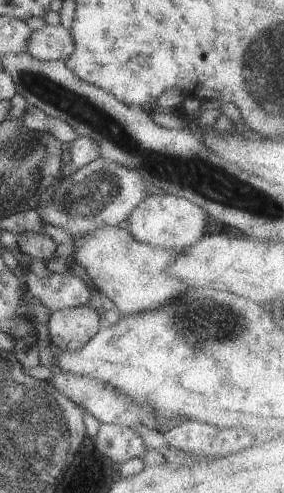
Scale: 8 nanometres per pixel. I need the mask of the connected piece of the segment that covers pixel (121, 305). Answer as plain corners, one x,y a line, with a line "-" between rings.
100,226
97,230
90,233
74,234
72,238
75,262
89,274
98,291
116,304
121,315
130,315
156,309
159,305
166,303
169,295
181,294
189,290
189,286
186,283
180,281
178,278
169,277
164,272
166,266
172,263
179,250
164,249
163,247
137,242
128,230
118,226

